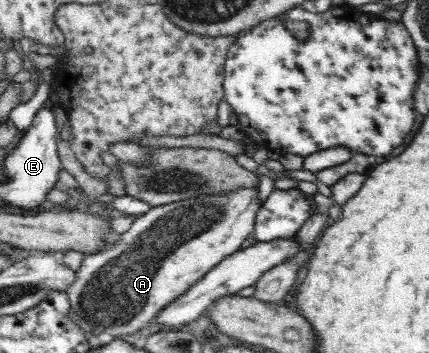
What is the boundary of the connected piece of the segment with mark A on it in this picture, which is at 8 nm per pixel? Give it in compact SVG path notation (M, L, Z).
M253 184L252 186L236 186L231 190L224 190L222 192L214 192L209 194L200 194L197 196L190 196L183 200L176 200L167 204L160 204L154 207L150 207L141 216L137 216L134 219L132 226L122 235L119 235L117 240L114 240L112 246L108 247L106 251L102 253L96 253L94 255L87 255L83 259L83 263L80 269L76 273L76 281L68 287L66 294L68 301L70 302L70 313L67 315L67 319L72 323L75 323L82 331L83 334L89 337L90 335L100 335L102 331L108 331L110 335L114 337L122 337L122 335L132 335L138 333L140 329L148 327L150 321L159 317L160 311L162 311L167 305L170 305L179 295L182 295L196 280L199 280L206 271L210 271L210 267L214 267L216 263L220 263L224 257L232 255L235 251L238 251L242 247L242 243L252 235L255 231L255 220L262 205L262 199L260 199L260 188Z

